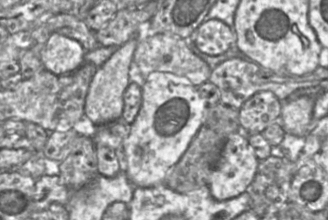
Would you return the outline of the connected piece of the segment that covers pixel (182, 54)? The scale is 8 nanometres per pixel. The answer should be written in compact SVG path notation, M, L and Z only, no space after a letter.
M156 34L138 41L133 62L139 66L146 79L152 72L167 72L188 79L195 87L209 81L211 68L200 56L196 55L184 39L173 34Z

